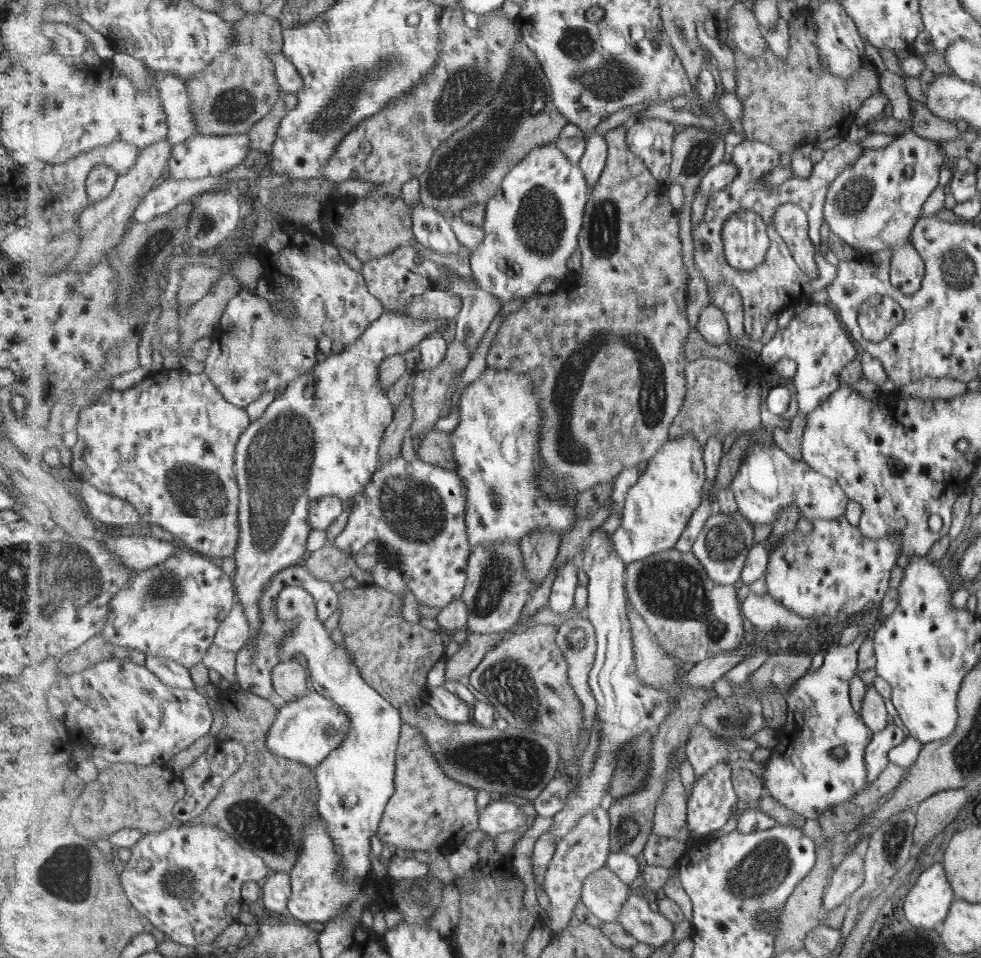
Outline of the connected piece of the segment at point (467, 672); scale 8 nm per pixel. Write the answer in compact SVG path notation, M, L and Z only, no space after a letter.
M506 631L491 634L476 635L467 633L464 643L459 645L459 650L447 660L445 682L449 680L466 680L476 670L476 666L485 659L487 652L507 638Z

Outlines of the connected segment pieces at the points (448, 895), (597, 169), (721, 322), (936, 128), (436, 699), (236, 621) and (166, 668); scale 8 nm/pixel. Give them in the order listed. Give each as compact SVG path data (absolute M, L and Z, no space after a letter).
M453 884L443 886L443 898L437 912L429 918L427 927L436 929L443 936L450 936L460 920L460 893Z
M593 134L587 142L585 155L578 166L588 180L589 190L597 186L607 162L607 142L603 136Z
M709 304L701 309L697 329L705 341L712 345L727 344L731 328L723 310L715 304Z
M913 100L911 102L911 124L909 130L919 137L927 140L946 141L959 137L956 126L944 119L931 116L923 106L923 100Z
M445 686L431 687L429 691L430 703L445 720L456 724L473 721L472 706Z
M238 602L221 624L214 643L224 650L239 654L245 648L251 632L251 625L244 614L243 606Z
M145 655L145 666L160 677L165 684L177 688L195 689L189 670L181 664L173 662L166 656Z

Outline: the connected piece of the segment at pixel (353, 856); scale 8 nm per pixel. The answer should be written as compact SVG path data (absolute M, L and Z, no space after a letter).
M287 586L278 595L276 618L282 624L291 624L295 618L300 622L290 634L279 643L280 663L294 659L295 654L304 655L312 677L313 689L321 695L341 705L341 709L351 717L352 728L345 738L343 745L332 753L316 768L317 782L319 784L318 810L321 817L327 821L329 835L335 839L339 853L341 853L340 874L344 874L348 880L362 882L371 876L371 836L378 836L381 819L389 801L396 791L396 762L397 749L400 743L402 714L400 709L387 700L380 692L365 680L361 670L356 666L357 662L351 658L345 645L336 645L325 632L325 626L317 614L317 604L311 592L307 592L301 586Z

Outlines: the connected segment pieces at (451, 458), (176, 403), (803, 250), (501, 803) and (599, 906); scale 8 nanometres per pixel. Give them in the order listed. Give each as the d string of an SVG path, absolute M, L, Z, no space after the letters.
M429 431L419 440L418 446L415 447L416 456L441 468L453 471L457 469L457 460L453 452L453 442L451 442L451 433Z
M162 368L123 391L109 388L107 392L100 396L95 405L80 409L79 413L80 422L76 429L78 443L73 447L73 456L67 463L76 476L79 476L81 480L94 486L99 491L130 502L137 508L143 523L157 524L173 534L175 540L189 550L205 556L221 558L236 556L237 547L240 546L241 540L241 488L236 472L237 443L240 442L245 429L249 428L252 423L246 408L227 401L205 372L190 374L184 368L175 368L173 370Z
M799 205L780 206L777 208L776 227L792 250L797 264L809 274L809 278L819 278L819 266L815 262L818 247L810 240L807 212Z
M501 798L491 801L487 807L480 810L478 830L495 837L501 832L511 832L525 826L528 816L519 808L516 800Z
M605 868L585 881L581 902L601 921L618 921L623 903L633 893L629 884L624 884L610 869Z

